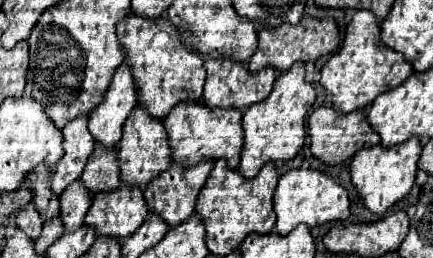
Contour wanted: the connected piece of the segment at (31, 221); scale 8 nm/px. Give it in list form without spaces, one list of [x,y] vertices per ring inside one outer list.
[[[30,202],[30,204],[26,204],[26,206],[16,214],[16,224],[18,224],[30,238],[36,240],[36,238],[40,236],[40,232],[42,232],[44,218],[38,216],[34,202]]]

